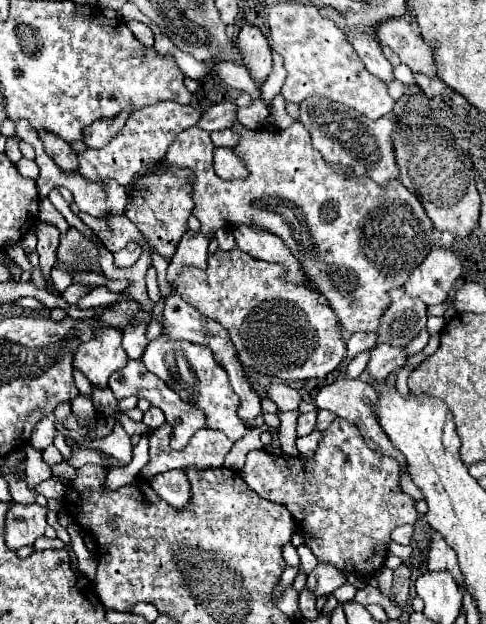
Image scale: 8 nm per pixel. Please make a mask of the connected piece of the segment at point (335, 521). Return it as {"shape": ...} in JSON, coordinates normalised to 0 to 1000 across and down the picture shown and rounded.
{"shape":[[[689,670],[681,683],[669,689],[644,737],[628,737],[619,731],[570,734],[570,731],[553,731],[553,724],[521,721],[508,728],[508,740],[496,753],[500,769],[533,795],[591,811],[591,817],[603,824],[611,840],[632,853],[636,859],[632,875],[644,881],[656,901],[677,901],[685,907],[710,910],[710,901],[722,897],[735,910],[735,920],[747,926],[767,926],[784,917],[796,891],[796,875],[805,869],[800,856],[817,843],[854,840],[854,833],[862,830],[850,798],[821,782],[821,760],[825,756],[809,734],[792,734],[772,721],[763,721],[751,712],[743,692],[714,673],[698,673],[698,670]]]}

